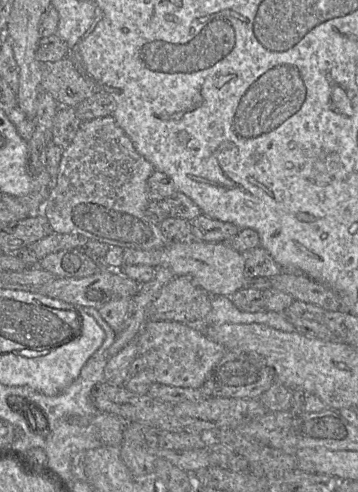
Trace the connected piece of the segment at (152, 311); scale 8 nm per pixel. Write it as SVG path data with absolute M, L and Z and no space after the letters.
M174 277L148 307L147 321L188 323L202 319L211 310L211 296L190 277Z

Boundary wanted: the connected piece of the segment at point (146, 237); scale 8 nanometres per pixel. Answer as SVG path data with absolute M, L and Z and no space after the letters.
M113 116L82 122L73 141L63 149L58 176L42 208L52 231L79 234L109 246L156 250L170 241L145 213L147 180L153 165L142 157Z

